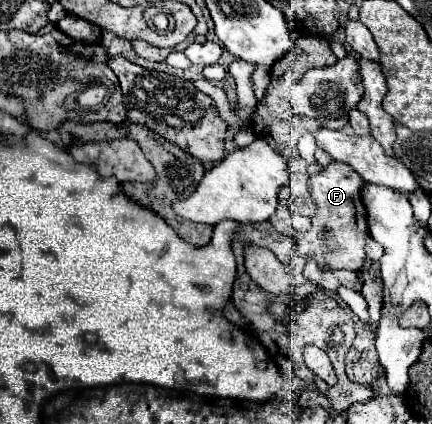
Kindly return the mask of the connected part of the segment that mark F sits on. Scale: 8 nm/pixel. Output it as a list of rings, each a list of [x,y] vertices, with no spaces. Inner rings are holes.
[[[330,164],[320,174],[314,174],[312,180],[312,200],[316,204],[316,212],[312,216],[312,230],[298,232],[292,228],[292,222],[288,220],[288,186],[282,186],[278,192],[278,208],[274,216],[270,218],[270,224],[276,232],[294,238],[294,258],[292,262],[298,262],[298,266],[304,266],[308,256],[314,256],[318,266],[324,270],[360,270],[366,252],[364,252],[364,240],[368,236],[366,226],[366,210],[360,202],[360,188],[366,182],[348,166],[348,164]]]

